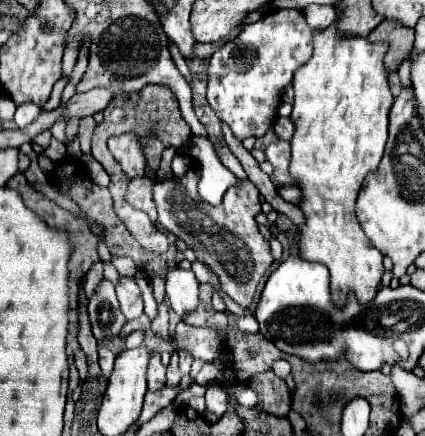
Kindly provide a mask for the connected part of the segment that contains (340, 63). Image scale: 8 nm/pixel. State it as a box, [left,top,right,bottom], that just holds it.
[291,21,393,305]

